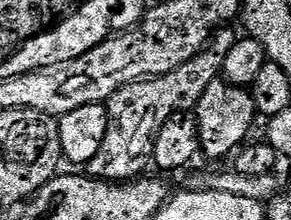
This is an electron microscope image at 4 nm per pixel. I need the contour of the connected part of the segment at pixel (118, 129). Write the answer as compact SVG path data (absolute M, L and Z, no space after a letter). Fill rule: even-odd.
M225 26L216 33L209 47L198 53L190 62L183 64L165 76L154 76L150 80L140 80L119 88L106 101L108 109L108 129L102 150L86 165L87 175L109 182L132 182L143 177L154 160L154 146L158 130L178 111L192 112L196 103L206 94L210 82L221 79L224 71L224 56L238 39L235 27Z

